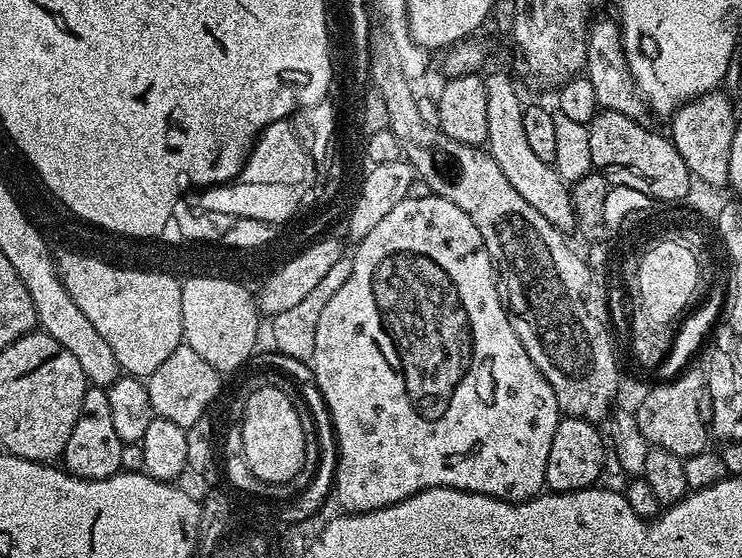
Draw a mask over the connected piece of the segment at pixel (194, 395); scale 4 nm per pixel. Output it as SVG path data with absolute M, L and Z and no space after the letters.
M181 346L154 370L152 375L147 377L146 383L150 394L150 406L153 413L161 420L169 420L177 424L179 428L186 429L193 422L205 419L208 407L216 400L220 392L221 373L206 362L206 358L190 347Z

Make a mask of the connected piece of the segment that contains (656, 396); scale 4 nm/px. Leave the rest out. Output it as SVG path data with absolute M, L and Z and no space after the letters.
M689 367L667 382L656 385L644 396L644 401L634 408L638 430L648 440L649 445L670 450L675 456L687 458L698 455L709 447L710 428L698 415L698 398L706 391L706 372L703 367Z

